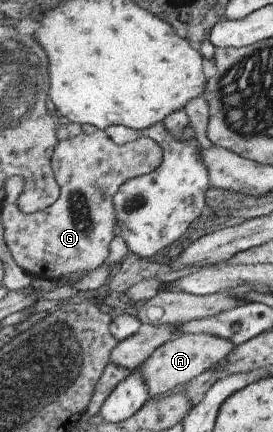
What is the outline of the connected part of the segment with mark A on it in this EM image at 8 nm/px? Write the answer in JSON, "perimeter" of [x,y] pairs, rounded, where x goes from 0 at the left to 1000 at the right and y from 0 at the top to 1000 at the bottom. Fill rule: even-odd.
{"perimeter":[[[681,773],[645,787],[626,787],[527,838],[513,850],[513,866],[535,880],[549,917],[593,917],[637,903],[659,889],[689,889],[747,861],[769,856],[795,838],[817,833],[864,806],[850,787],[777,778],[777,773]]]}

